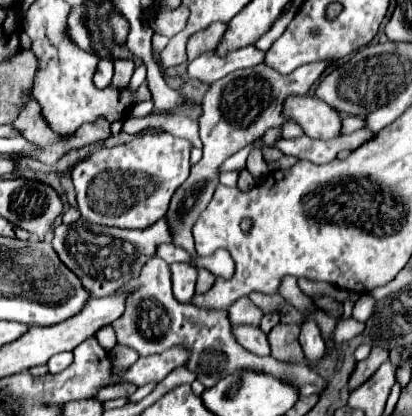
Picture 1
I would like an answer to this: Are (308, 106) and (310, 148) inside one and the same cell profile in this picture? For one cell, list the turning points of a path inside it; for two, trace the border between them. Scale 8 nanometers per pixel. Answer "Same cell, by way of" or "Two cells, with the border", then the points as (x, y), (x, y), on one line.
Two cells, with the border (305, 134), (307, 135), (307, 137), (311, 137), (311, 139), (331, 140), (335, 137), (338, 137), (341, 133)

